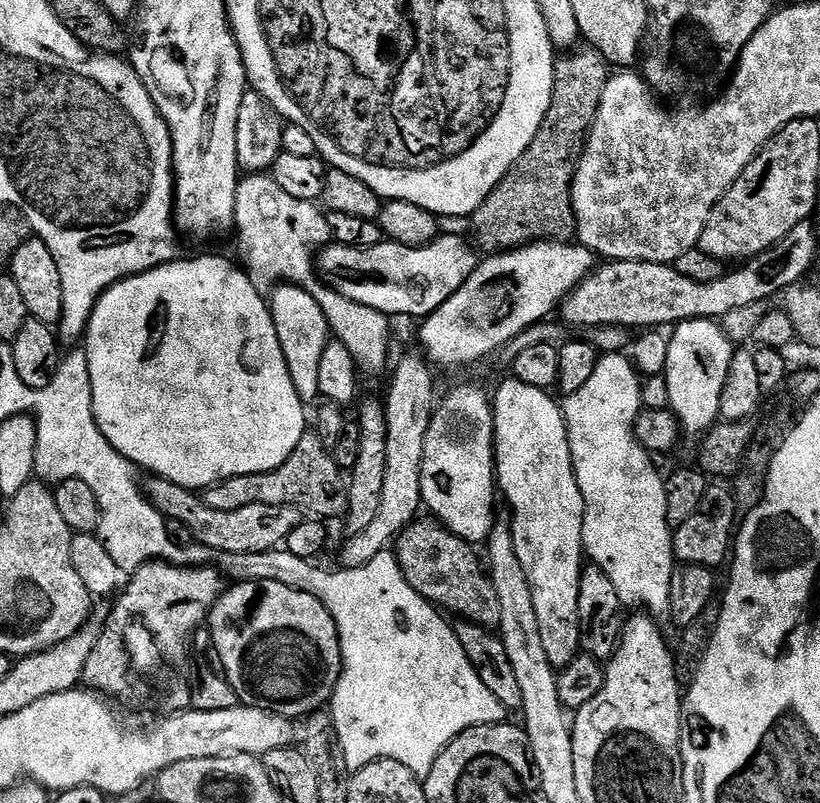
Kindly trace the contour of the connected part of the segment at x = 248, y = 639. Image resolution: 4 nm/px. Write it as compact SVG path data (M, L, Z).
M241 580L225 587L224 593L216 599L216 605L212 608L212 613L208 615L206 621L206 632L212 635L212 648L216 651L215 659L218 661L219 671L225 680L234 690L237 701L245 708L257 708L273 712L279 716L293 722L299 721L298 718L307 718L314 712L321 711L331 701L336 692L336 687L340 681L340 671L344 668L342 662L342 650L340 649L340 639L334 618L326 606L314 594L306 594L302 590L294 590L290 586L282 586L282 582L270 582L269 580Z

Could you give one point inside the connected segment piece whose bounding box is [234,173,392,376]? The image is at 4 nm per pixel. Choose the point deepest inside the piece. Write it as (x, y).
(278, 236)

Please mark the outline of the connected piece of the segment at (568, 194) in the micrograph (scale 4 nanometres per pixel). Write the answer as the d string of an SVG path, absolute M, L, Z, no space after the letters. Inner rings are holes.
M580 46L571 54L561 55L557 59L550 110L546 110L546 118L534 142L530 142L522 158L514 162L514 166L504 175L502 182L498 182L496 189L484 199L482 206L478 206L478 210L470 217L472 228L476 231L475 243L481 249L484 247L485 253L510 252L513 248L524 248L540 240L568 242L575 237L576 219L572 209L572 183L588 141L588 132L591 131L594 118L598 114L598 106L602 102L602 90L606 90L609 75L610 65L606 62L606 58L602 58L597 48Z

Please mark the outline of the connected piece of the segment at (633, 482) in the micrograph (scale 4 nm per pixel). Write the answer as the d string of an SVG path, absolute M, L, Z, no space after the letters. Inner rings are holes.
M619 352L601 355L586 386L582 386L578 394L563 397L562 411L568 424L574 474L584 499L584 555L610 578L610 582L614 582L625 606L637 604L640 607L637 609L643 610L657 621L667 621L672 615L670 578L678 567L678 561L672 549L674 529L668 523L665 477L660 477L660 472L652 461L655 459L636 441L636 419L642 411L642 380L635 363Z

